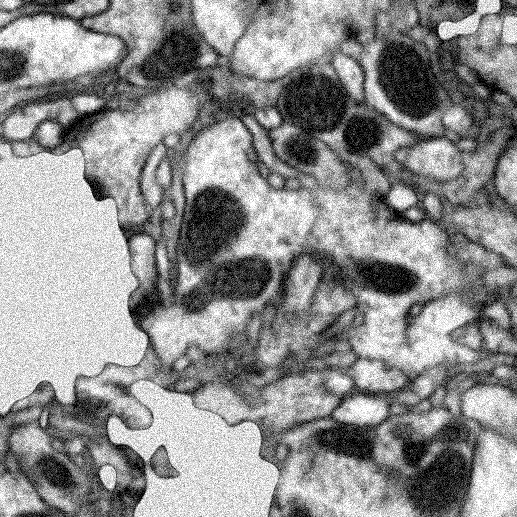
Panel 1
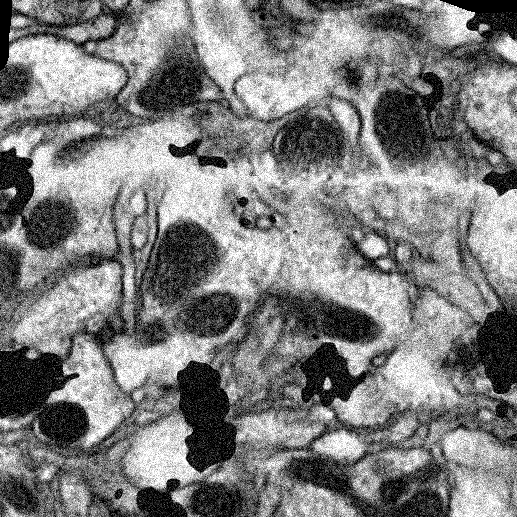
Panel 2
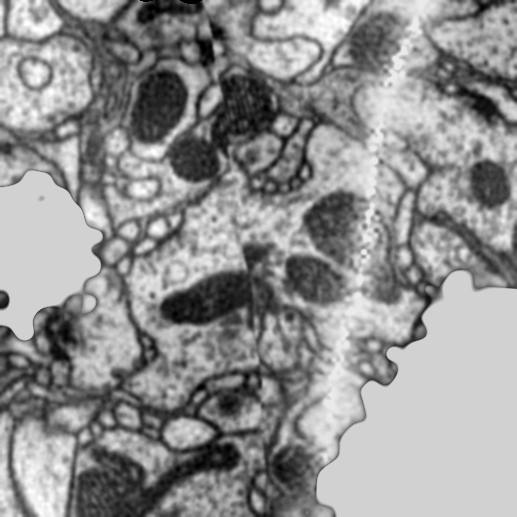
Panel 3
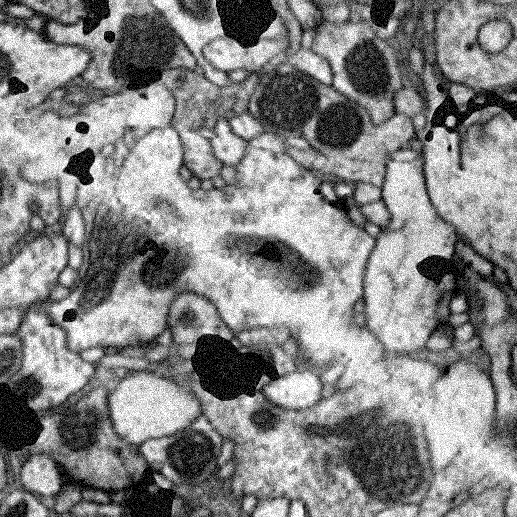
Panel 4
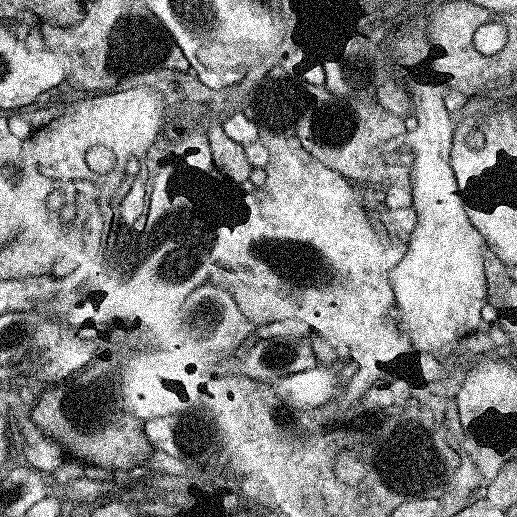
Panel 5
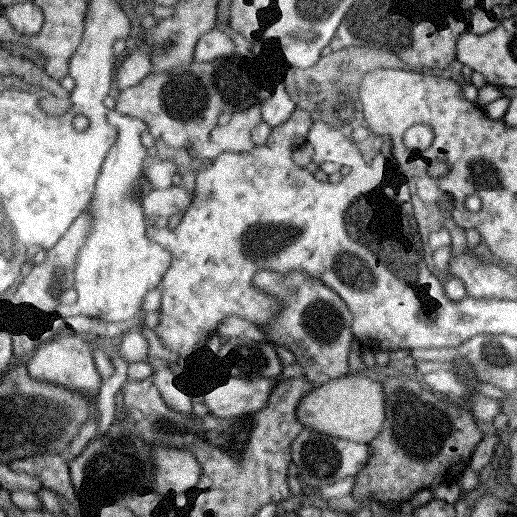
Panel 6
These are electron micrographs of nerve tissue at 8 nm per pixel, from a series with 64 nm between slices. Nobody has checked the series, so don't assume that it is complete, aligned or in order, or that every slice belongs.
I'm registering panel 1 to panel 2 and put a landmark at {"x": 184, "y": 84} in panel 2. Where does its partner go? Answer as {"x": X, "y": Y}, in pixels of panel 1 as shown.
{"x": 183, "y": 51}

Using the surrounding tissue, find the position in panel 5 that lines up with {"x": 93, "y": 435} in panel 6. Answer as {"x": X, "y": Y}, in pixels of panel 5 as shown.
{"x": 465, "y": 453}

